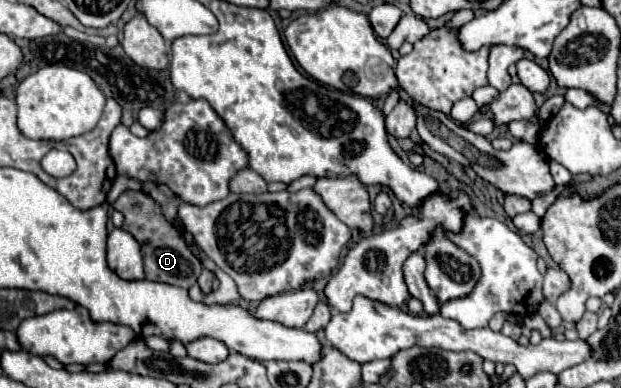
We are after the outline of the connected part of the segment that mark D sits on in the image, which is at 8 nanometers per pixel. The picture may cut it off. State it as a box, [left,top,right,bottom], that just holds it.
[113,190,203,288]

